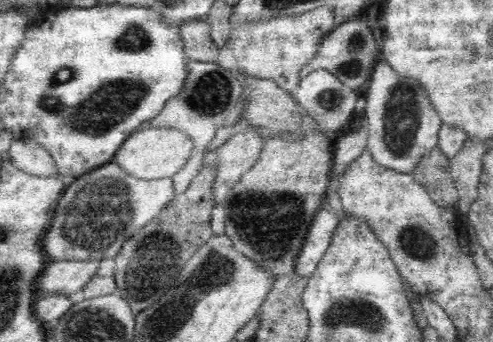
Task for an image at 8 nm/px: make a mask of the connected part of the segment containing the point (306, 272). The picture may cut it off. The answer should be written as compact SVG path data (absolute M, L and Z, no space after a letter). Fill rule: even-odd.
M324 200L324 206L315 215L312 226L304 240L304 248L295 262L296 275L309 279L317 270L324 253L330 248L332 238L338 229L340 220L332 212L331 206Z

